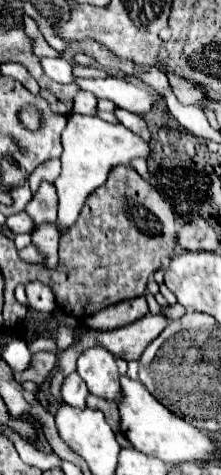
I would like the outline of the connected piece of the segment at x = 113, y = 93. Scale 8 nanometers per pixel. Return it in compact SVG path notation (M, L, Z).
M110 76L106 80L76 78L76 84L80 86L80 90L92 92L96 98L112 100L114 104L118 104L120 108L124 108L128 112L148 112L156 104L156 100L164 98L164 94L160 94L156 90L140 88L140 86L126 82L124 78L114 78L114 76Z

